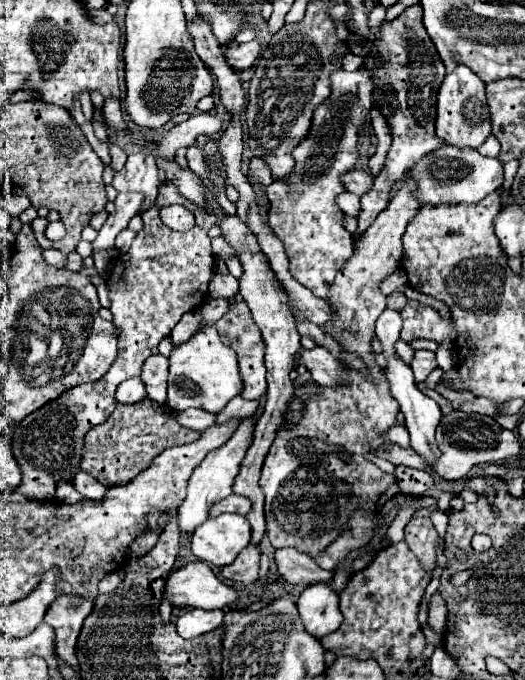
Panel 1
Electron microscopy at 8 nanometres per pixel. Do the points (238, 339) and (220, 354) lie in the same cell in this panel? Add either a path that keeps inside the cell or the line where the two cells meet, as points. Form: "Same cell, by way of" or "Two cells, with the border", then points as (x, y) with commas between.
Two cells, with the border (215, 324), (223, 340), (227, 342), (228, 347), (231, 347), (237, 355), (239, 374), (243, 381), (241, 395)

